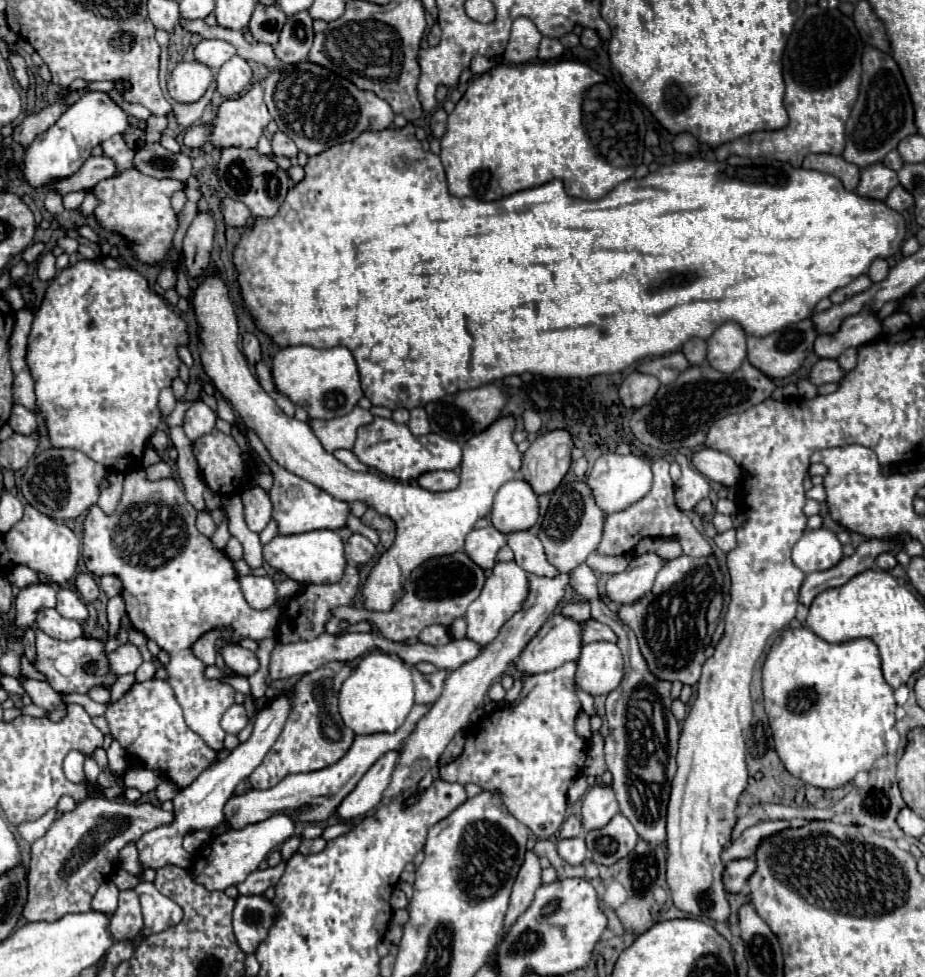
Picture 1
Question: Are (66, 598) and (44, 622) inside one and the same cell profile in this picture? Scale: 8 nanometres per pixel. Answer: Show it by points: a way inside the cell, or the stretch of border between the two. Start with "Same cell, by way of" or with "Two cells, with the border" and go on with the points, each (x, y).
Two cells, with the border (55, 608), (59, 615), (62, 615), (67, 619), (74, 619), (75, 621), (78, 621), (80, 624), (82, 624)

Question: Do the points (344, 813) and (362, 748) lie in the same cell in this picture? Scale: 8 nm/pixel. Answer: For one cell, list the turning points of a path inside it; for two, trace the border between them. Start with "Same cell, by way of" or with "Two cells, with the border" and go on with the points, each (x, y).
Two cells, with the border (336, 815), (343, 799), (355, 789), (363, 775), (371, 768), (371, 765), (387, 753), (387, 751), (400, 750)

